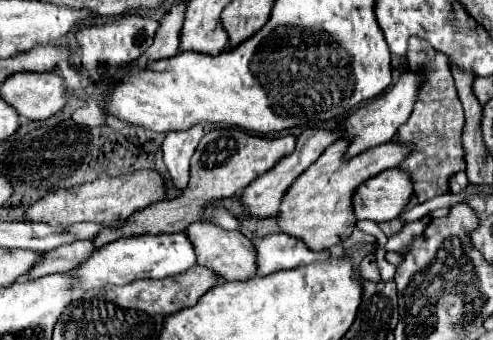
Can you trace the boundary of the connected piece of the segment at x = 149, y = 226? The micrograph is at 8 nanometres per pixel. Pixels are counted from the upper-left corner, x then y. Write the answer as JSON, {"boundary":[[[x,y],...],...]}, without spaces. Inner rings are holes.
{"boundary":[[[239,128],[211,130],[211,132],[207,132],[207,134],[201,138],[201,142],[199,142],[199,146],[197,146],[197,150],[195,150],[195,154],[193,154],[193,158],[191,158],[191,178],[189,178],[189,184],[187,184],[187,188],[183,190],[183,194],[181,194],[179,198],[163,200],[163,202],[157,202],[157,204],[151,204],[151,206],[143,208],[141,212],[135,212],[135,214],[127,220],[127,224],[125,224],[123,228],[119,228],[119,230],[109,230],[109,228],[105,228],[105,230],[101,230],[101,232],[97,234],[97,238],[95,238],[93,242],[95,242],[97,248],[101,248],[101,246],[105,246],[105,244],[109,244],[109,242],[113,242],[113,240],[117,240],[117,238],[121,238],[121,236],[133,236],[133,234],[145,234],[145,232],[147,232],[147,234],[161,234],[161,232],[173,232],[175,228],[177,228],[177,230],[185,230],[191,222],[197,222],[197,220],[203,216],[203,208],[205,208],[207,204],[237,194],[237,192],[243,190],[245,186],[249,186],[257,176],[261,176],[261,174],[265,174],[267,170],[271,170],[271,168],[275,166],[275,162],[277,162],[279,158],[283,158],[285,154],[289,154],[293,148],[295,148],[295,136],[291,136],[291,134],[279,136],[279,138],[261,138],[261,136],[251,136],[251,134],[247,134],[247,132],[239,130]]]}

